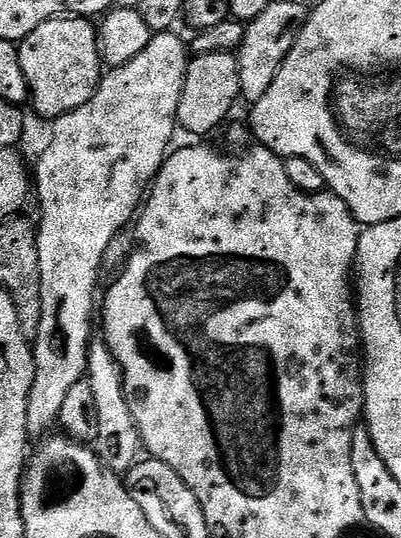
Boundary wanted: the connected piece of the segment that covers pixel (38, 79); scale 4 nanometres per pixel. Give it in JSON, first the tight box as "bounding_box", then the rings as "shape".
{"bounding_box":[19,16,103,118],"shape":[[[58,16],[55,20],[43,22],[27,34],[27,38],[19,44],[19,66],[23,66],[23,74],[29,83],[31,108],[41,116],[56,118],[75,110],[97,93],[97,86],[103,75],[101,46],[97,42],[98,29],[94,21],[80,16]]]}

